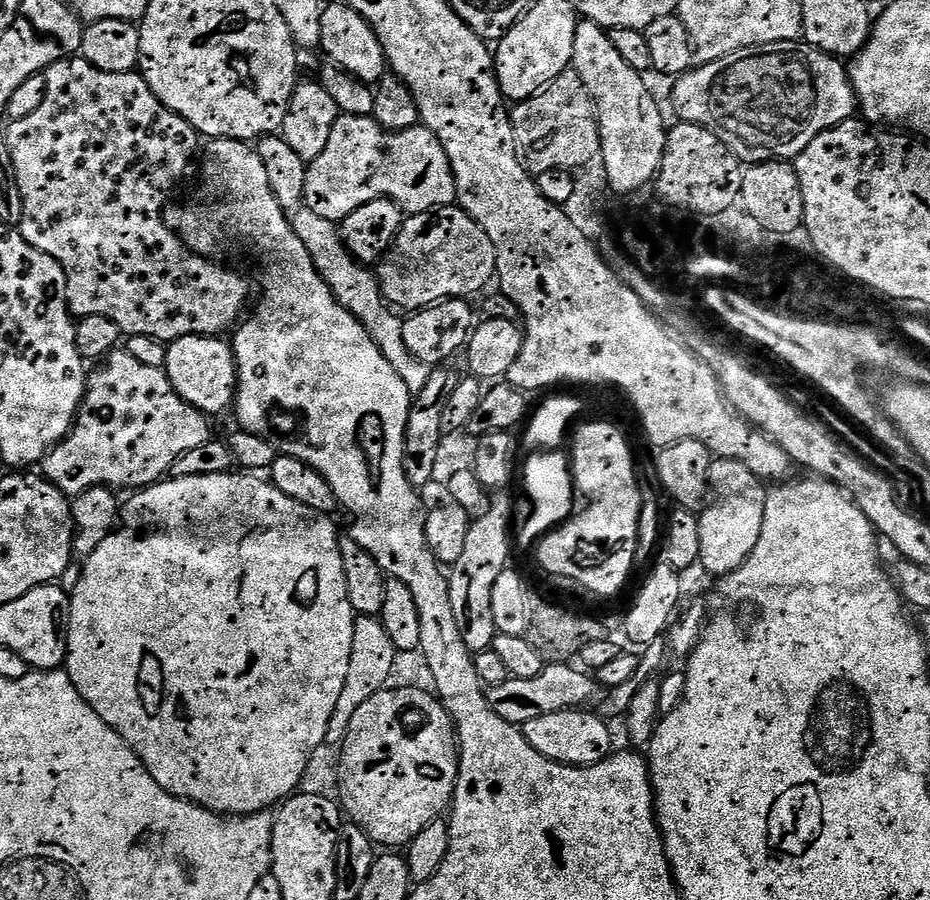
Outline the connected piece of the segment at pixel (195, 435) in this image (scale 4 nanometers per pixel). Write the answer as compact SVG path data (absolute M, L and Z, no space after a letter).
M126 350L111 352L97 368L100 369L98 369L97 372L93 371L91 375L89 375L88 391L84 393L84 402L76 417L76 422L72 426L72 431L69 432L63 442L51 449L42 461L42 475L44 479L49 480L58 490L62 490L65 496L75 498L82 495L84 492L90 491L92 488L110 488L113 490L132 488L128 490L143 490L165 479L165 477L171 473L174 462L178 462L178 458L182 458L182 454L190 454L190 450L195 450L197 446L202 446L202 442L206 442L210 439L210 432L208 432L209 417L205 415L205 413L199 412L192 404L187 404L187 402L177 394L174 390L174 386L168 380L168 373L165 372L163 368L142 366L142 362L138 362L138 358L134 358Z

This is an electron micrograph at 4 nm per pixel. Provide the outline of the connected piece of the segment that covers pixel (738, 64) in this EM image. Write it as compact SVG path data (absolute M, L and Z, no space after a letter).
M787 40L786 42L774 42L773 44L759 44L758 46L754 46L753 48L743 48L742 50L738 50L734 54L726 54L722 58L718 58L717 60L712 60L708 64L700 64L699 66L693 67L692 71L684 73L683 76L675 77L675 84L673 86L673 92L670 99L670 105L674 111L677 112L679 119L686 123L696 123L705 127L706 130L710 130L714 135L717 136L718 139L721 140L725 146L731 150L734 155L736 155L741 162L745 165L751 166L753 164L765 164L768 160L783 160L785 162L795 161L795 158L798 154L802 154L802 150L806 150L806 146L810 146L810 142L814 142L814 138L818 138L818 134L822 134L826 131L827 128L833 128L834 126L838 126L842 122L846 122L847 120L853 119L857 115L858 105L856 102L856 91L852 88L852 81L850 79L850 72L847 67L844 68L839 59L835 56L829 56L827 52L820 52L817 48L811 48L809 44L803 43L800 40Z

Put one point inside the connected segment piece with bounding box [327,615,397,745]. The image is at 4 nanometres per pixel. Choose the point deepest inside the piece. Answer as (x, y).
(372, 657)

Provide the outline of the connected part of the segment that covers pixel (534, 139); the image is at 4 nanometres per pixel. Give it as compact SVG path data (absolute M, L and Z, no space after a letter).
M571 68L552 80L538 95L515 103L510 115L525 167L533 175L554 169L579 170L600 152L596 103L589 87Z

